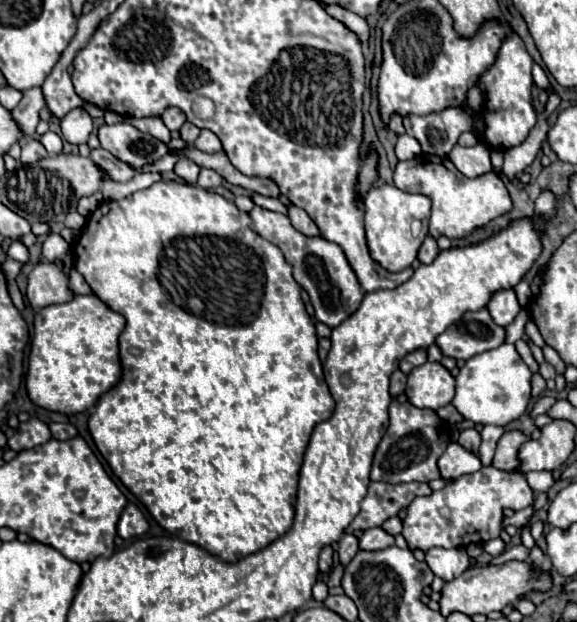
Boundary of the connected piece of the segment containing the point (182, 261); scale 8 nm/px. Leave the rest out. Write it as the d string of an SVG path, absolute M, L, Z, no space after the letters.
M159 181L149 189L135 191L121 201L101 203L87 217L79 239L73 243L73 255L75 269L89 283L93 293L111 311L127 319L127 325L119 335L121 379L115 387L99 397L95 413L89 417L91 437L99 453L109 463L111 471L137 499L145 503L145 507L161 527L165 527L169 533L181 533L181 539L199 545L201 549L221 557L223 561L243 559L245 555L251 555L267 547L271 541L279 539L291 527L295 517L297 477L311 431L323 417L329 419L335 407L329 387L325 385L323 367L317 355L315 323L305 311L301 287L293 279L293 267L285 261L285 255L271 241L265 241L265 237L251 229L249 213L237 209L233 201L227 201L213 191L175 181Z

